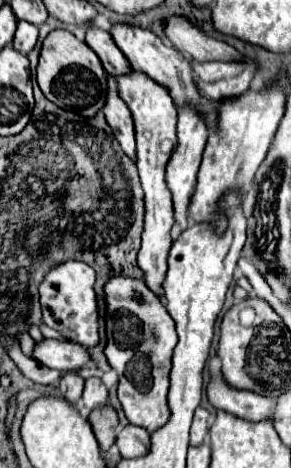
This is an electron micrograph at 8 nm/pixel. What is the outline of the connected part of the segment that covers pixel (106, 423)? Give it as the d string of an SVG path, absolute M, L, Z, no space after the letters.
M111 405L107 407L99 407L99 411L91 411L89 415L89 423L93 427L93 433L99 441L101 451L109 451L109 447L115 443L117 435L115 435L115 427L117 427L117 413Z

